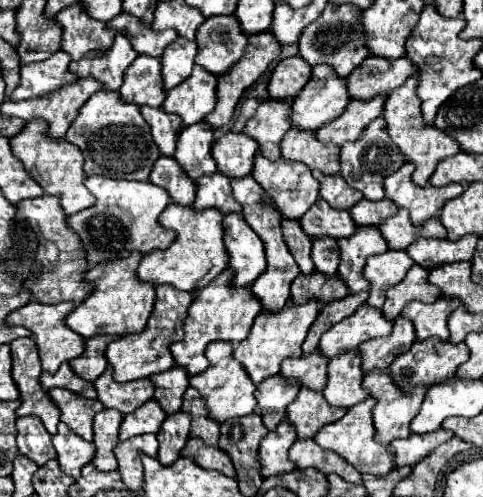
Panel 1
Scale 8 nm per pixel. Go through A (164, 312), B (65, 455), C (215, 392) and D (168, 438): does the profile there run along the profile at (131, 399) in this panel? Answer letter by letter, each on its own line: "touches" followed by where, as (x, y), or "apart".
A: touches (125, 381)
B: apart
C: apart
D: apart

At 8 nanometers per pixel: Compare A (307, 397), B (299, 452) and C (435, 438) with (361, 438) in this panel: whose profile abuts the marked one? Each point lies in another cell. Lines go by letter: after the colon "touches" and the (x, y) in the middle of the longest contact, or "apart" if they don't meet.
A: touches (329, 423)
B: touches (338, 455)
C: touches (392, 454)

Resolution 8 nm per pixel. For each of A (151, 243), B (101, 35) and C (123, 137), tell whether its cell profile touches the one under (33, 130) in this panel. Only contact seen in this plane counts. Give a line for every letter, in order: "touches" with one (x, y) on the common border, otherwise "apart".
A: touches (91, 194)
B: apart
C: touches (81, 154)

